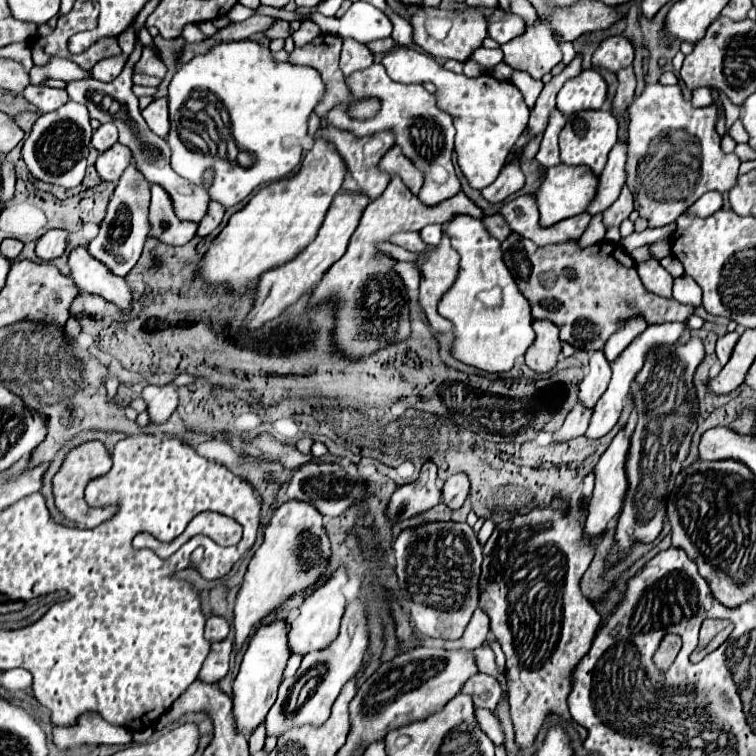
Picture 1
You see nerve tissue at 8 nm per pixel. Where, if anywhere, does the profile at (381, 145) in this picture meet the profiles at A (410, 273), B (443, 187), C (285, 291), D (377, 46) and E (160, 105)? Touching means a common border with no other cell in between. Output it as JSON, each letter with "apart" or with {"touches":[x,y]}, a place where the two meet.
{"A":"apart","B":{"touches":[363,135]},"C":{"touches":[363,194]},"D":"apart","E":"apart"}

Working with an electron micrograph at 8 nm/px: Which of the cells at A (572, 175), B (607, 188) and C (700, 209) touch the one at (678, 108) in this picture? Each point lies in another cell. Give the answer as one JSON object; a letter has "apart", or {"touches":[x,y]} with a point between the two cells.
{"A":"apart","B":{"touches":[625,164]},"C":{"touches":[703,195]}}

